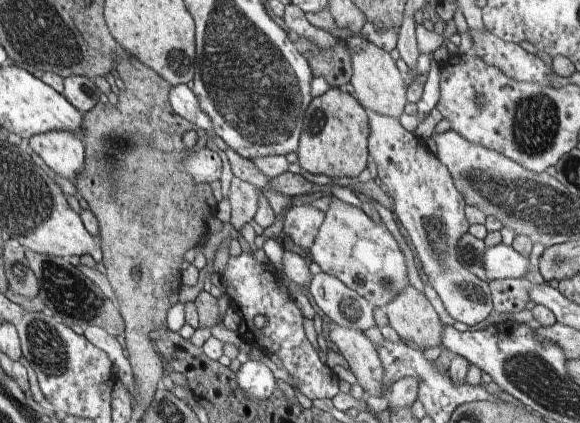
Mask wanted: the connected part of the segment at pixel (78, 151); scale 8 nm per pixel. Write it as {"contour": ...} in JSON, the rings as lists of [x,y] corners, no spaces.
{"contour":[[[49,131],[29,139],[29,146],[47,163],[47,167],[67,181],[77,179],[83,171],[85,144],[71,131]]]}

